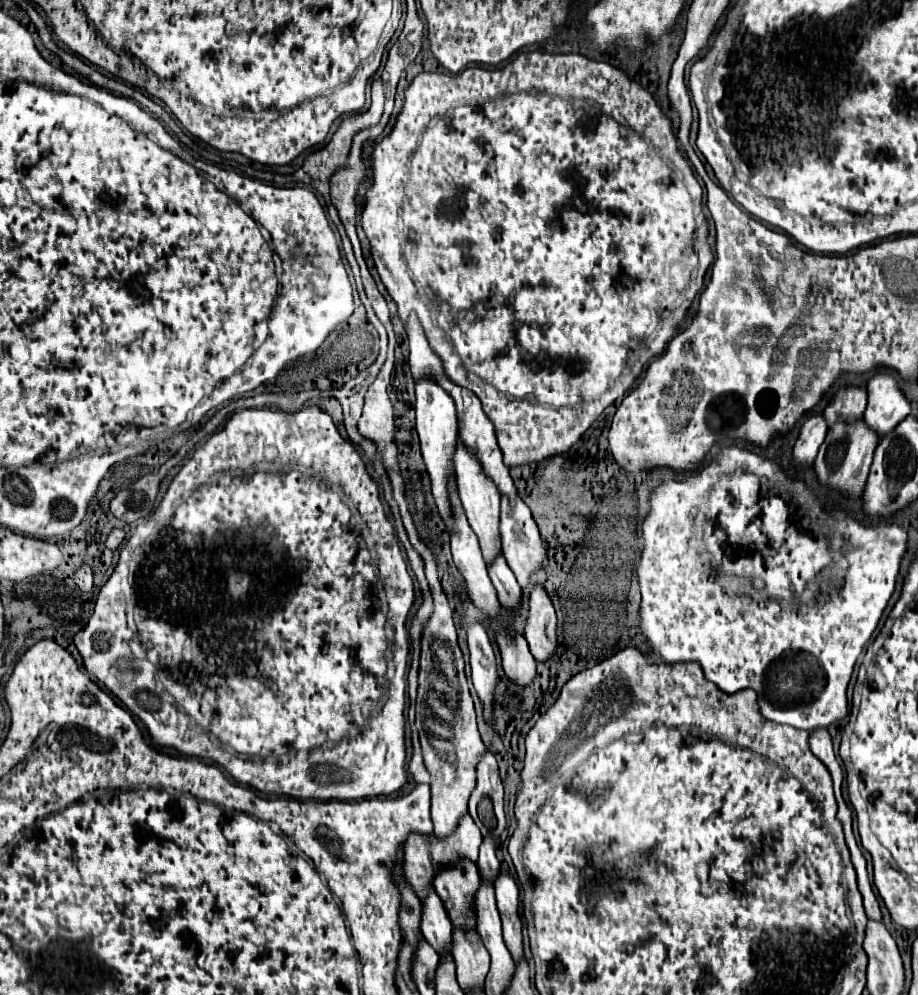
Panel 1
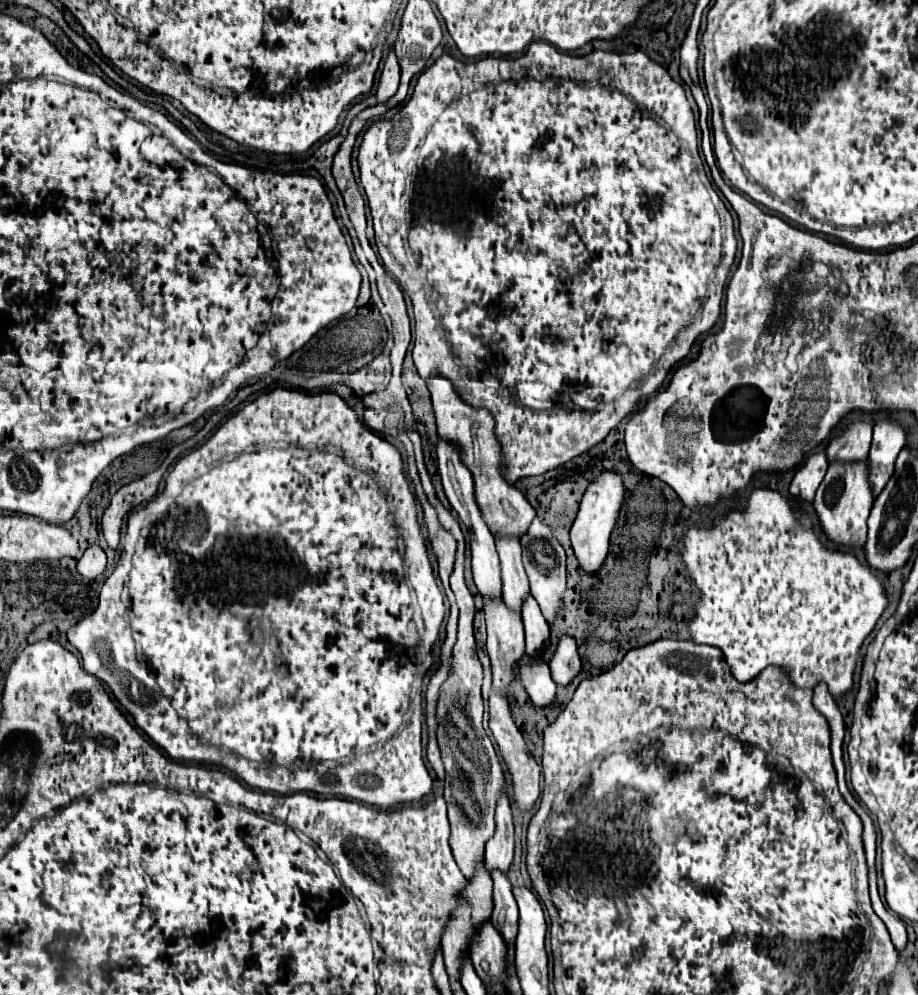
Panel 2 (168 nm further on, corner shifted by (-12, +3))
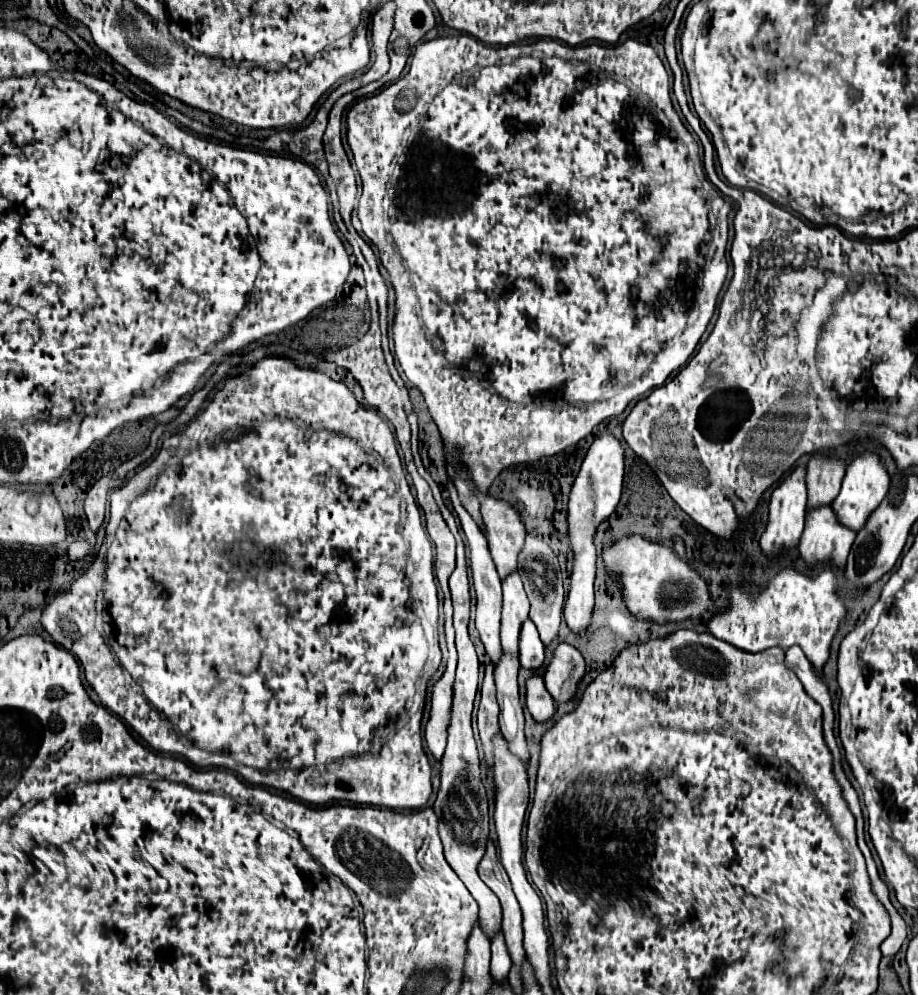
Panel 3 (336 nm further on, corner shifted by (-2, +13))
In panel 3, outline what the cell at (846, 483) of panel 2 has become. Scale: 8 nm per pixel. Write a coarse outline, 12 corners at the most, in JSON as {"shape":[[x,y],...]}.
{"shape":[[831,505],[807,511],[807,563],[845,565],[855,533]]}

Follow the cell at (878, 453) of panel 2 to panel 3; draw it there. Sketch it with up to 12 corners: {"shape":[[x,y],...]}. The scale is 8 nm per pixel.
{"shape":[[875,449],[847,467],[833,509],[849,529],[885,499],[889,473]]}

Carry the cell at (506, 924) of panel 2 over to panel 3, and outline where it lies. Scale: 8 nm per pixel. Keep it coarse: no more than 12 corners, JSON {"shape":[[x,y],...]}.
{"shape":[[503,931],[491,939],[491,975],[507,977],[511,963]]}

